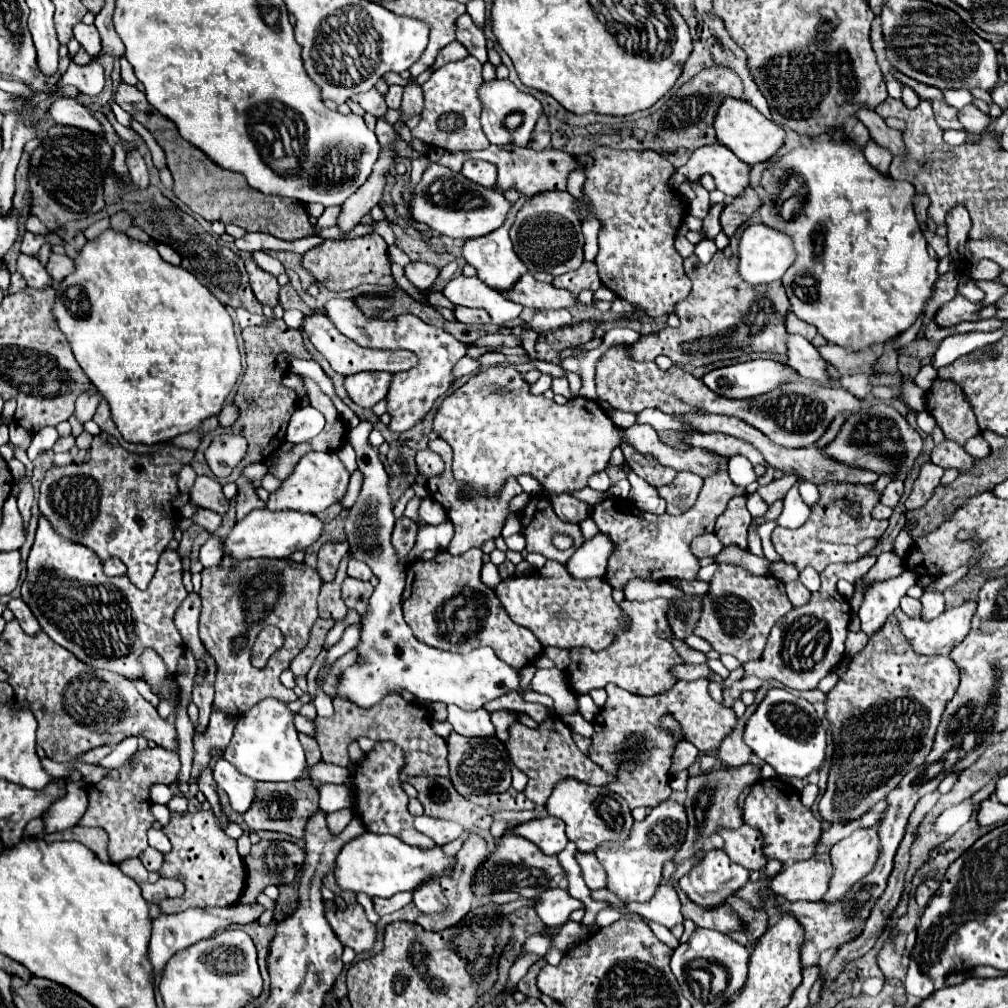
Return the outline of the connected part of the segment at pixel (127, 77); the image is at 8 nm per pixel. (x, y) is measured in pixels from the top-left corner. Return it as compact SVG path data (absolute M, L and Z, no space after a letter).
M125 57L120 58L120 76L122 81L130 85L136 85L138 79L136 78L131 64Z

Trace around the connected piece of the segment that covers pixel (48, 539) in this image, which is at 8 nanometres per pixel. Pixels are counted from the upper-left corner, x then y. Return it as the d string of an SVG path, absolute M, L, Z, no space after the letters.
M40 514L26 568L26 580L20 586L22 600L36 616L42 630L76 658L126 678L142 678L136 658L144 648L154 648L164 658L168 672L176 672L184 642L174 624L174 614L188 596L182 584L182 564L176 550L166 548L160 554L158 568L148 588L142 592L130 582L128 574L106 576L100 558L90 548L60 536L48 518Z

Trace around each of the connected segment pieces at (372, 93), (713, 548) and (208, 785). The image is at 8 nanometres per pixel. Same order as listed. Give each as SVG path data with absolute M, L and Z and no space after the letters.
M372 88L372 90L368 90L368 92L362 92L362 94L354 94L351 100L354 100L356 104L360 104L366 112L374 114L376 118L384 116L386 110L388 110L388 106L386 106L386 102L384 102L384 96L382 96L376 88Z
M702 534L702 536L698 536L696 540L692 540L692 552L694 552L698 558L718 556L720 550L722 550L722 542L718 540L716 534Z
M206 766L206 768L200 772L200 776L198 776L198 788L204 792L206 800L212 804L212 810L214 810L214 814L220 818L220 826L224 828L226 822L228 822L228 818L226 818L226 816L222 814L222 810L220 810L218 794L216 794L216 782L214 782L214 778L212 778L210 766Z

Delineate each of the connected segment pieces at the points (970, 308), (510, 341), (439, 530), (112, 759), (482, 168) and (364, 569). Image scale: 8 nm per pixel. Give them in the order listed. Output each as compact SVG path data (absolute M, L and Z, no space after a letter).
M954 296L954 300L946 302L934 316L934 320L938 322L938 326L952 326L964 320L974 320L974 312L978 312L982 308L982 304L974 304L968 302L966 298Z
M486 334L482 338L478 338L476 342L472 342L470 346L476 346L476 348L486 348L486 350L498 350L498 348L504 348L504 346L520 346L522 338L516 338L512 334L504 336L504 334Z
M448 520L438 526L426 526L424 530L418 532L418 540L416 540L412 554L408 556L408 562L418 560L424 550L446 550L448 542L452 540L452 534L454 534L454 530Z
M130 736L126 740L122 740L102 762L102 766L110 766L110 768L122 768L126 762L130 762L132 754L138 750L138 738L136 736Z
M466 160L462 166L462 174L468 180L472 180L480 186L486 186L486 188L492 188L496 182L496 166L492 166L490 162L484 162L484 160Z
M350 558L350 562L348 562L348 576L358 578L358 580L370 580L372 578L372 570L370 570L370 566L366 562Z

